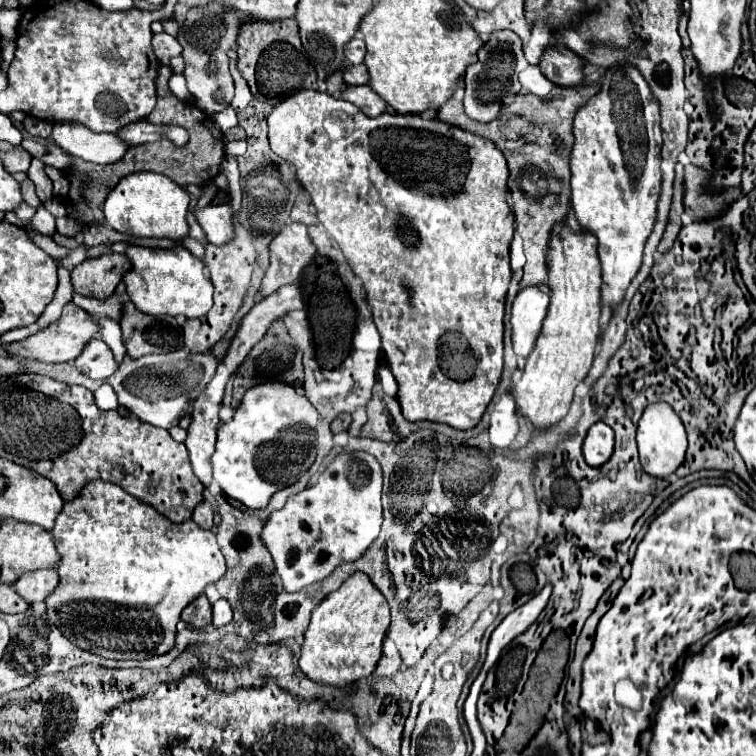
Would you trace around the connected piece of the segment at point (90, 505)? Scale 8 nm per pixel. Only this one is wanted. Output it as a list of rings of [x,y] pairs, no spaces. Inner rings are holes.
[[[103,479],[85,483],[77,497],[65,501],[51,533],[61,561],[57,565],[59,585],[45,599],[47,619],[73,645],[107,659],[149,659],[171,651],[181,611],[203,593],[207,583],[215,583],[225,573],[225,559],[213,531],[197,527],[193,519],[181,525],[171,523],[153,507]]]

